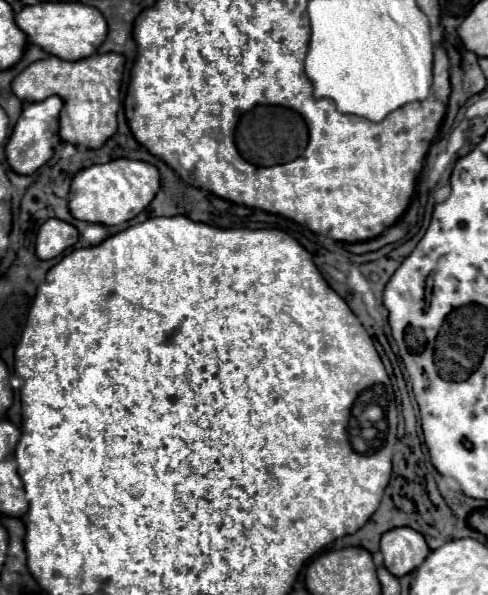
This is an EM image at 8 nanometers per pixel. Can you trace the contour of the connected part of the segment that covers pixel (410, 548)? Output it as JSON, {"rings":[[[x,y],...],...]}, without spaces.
{"rings":[[[397,527],[381,537],[383,565],[395,577],[403,577],[417,569],[429,555],[429,547],[421,533],[409,527]]]}

